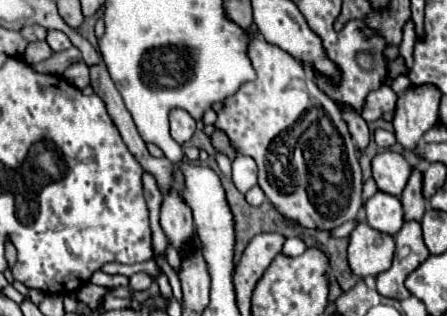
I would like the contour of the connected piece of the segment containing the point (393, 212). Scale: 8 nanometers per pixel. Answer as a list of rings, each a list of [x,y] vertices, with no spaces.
[[[377,191],[373,197],[365,201],[365,213],[367,213],[367,223],[373,229],[389,235],[395,235],[405,223],[401,201],[395,195],[383,191]]]

